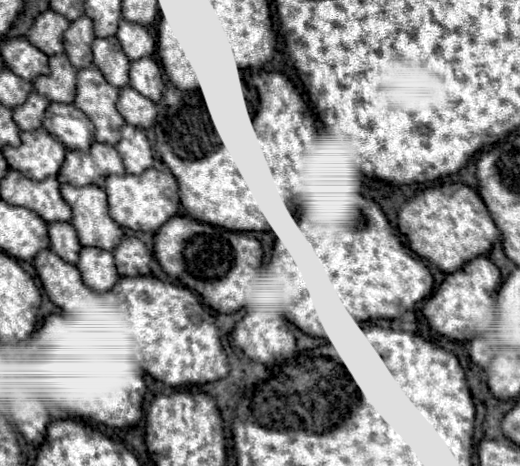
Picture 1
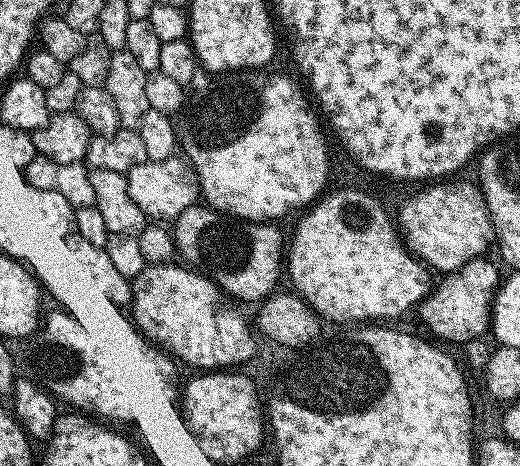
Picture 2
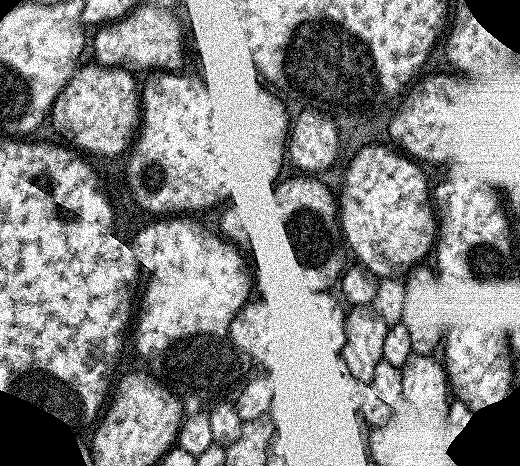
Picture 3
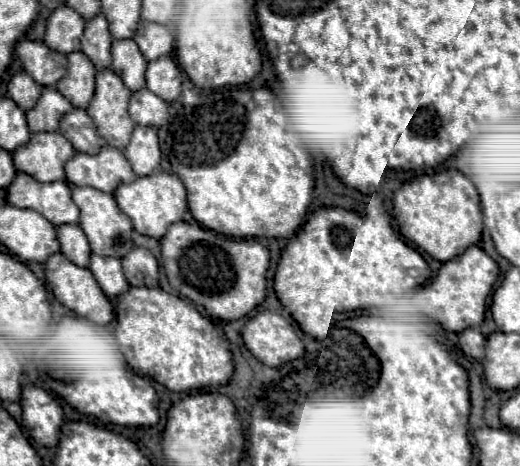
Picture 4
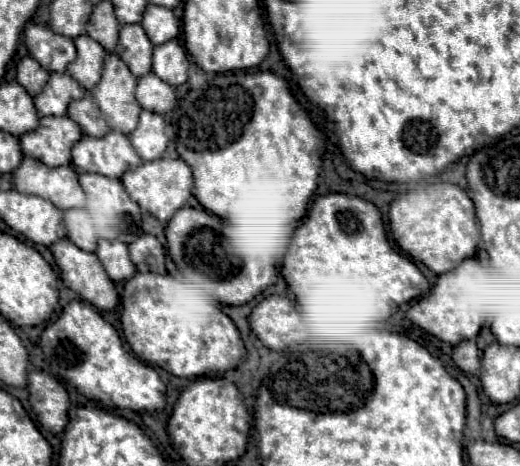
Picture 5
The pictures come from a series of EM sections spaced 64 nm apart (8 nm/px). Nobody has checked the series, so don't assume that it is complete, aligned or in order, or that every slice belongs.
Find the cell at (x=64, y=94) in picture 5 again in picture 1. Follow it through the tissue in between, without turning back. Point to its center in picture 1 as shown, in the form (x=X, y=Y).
(x=29, y=116)

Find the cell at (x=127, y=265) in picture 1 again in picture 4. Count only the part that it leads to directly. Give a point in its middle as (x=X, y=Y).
(x=140, y=267)

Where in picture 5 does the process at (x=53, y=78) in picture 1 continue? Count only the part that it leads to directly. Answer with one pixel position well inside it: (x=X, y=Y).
(x=86, y=71)

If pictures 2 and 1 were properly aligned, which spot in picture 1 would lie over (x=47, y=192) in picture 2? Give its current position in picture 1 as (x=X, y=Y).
(x=21, y=206)

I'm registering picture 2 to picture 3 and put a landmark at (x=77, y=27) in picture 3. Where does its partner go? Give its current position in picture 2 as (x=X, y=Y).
(x=519, y=266)

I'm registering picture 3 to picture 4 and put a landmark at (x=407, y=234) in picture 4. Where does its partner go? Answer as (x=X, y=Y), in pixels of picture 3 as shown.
(x=133, y=119)

